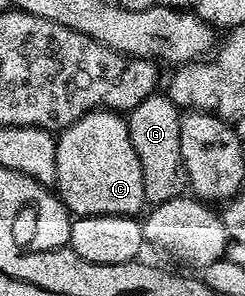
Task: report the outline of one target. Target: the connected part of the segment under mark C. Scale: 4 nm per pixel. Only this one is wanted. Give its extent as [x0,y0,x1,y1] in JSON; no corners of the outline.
[56,110,147,217]

